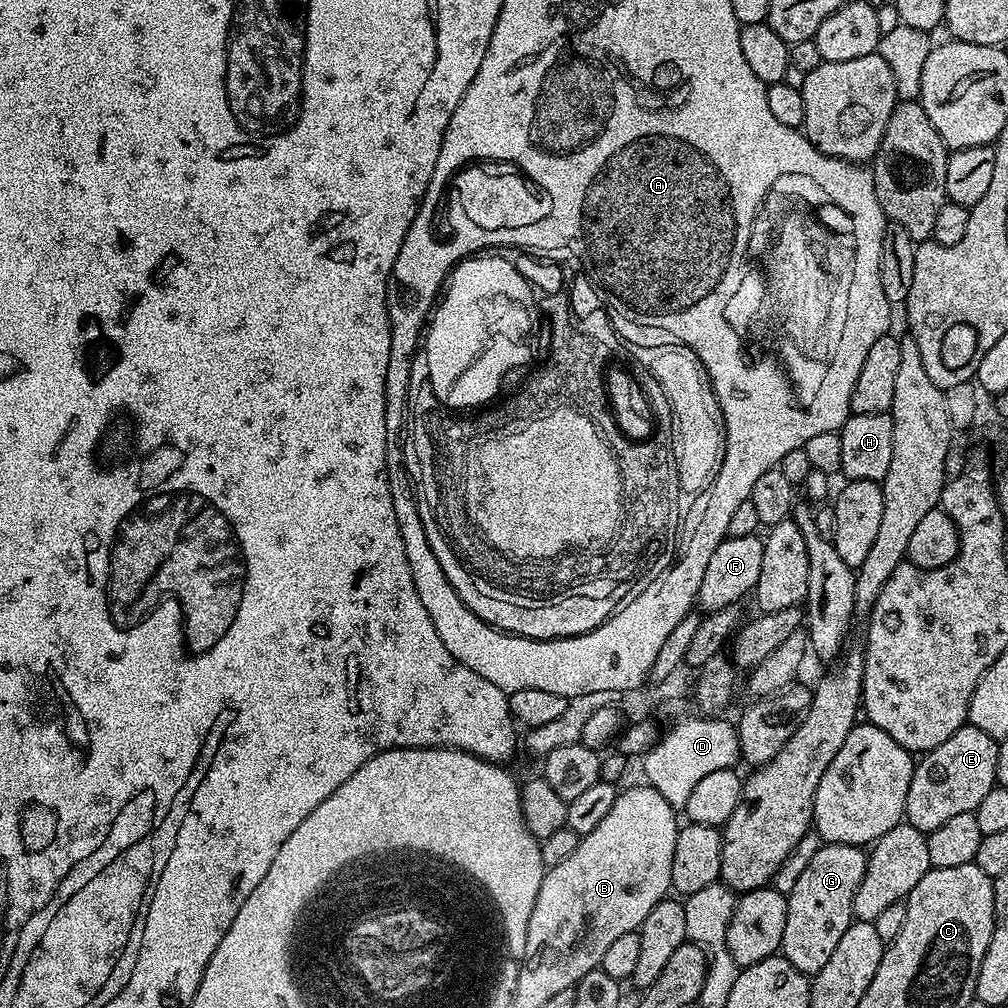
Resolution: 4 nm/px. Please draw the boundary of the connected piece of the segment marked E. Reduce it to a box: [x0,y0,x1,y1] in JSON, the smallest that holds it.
[904,723,999,834]

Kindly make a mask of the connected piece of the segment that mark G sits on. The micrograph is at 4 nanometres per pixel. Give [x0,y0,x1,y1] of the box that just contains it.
[780,843,868,978]

